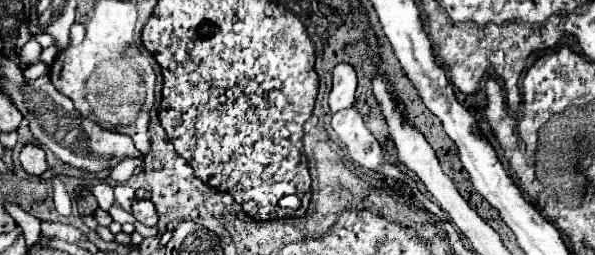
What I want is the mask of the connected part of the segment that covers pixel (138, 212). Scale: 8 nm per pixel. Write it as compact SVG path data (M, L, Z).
M135 199L133 201L133 215L139 223L143 223L147 227L157 225L157 211L149 199Z

